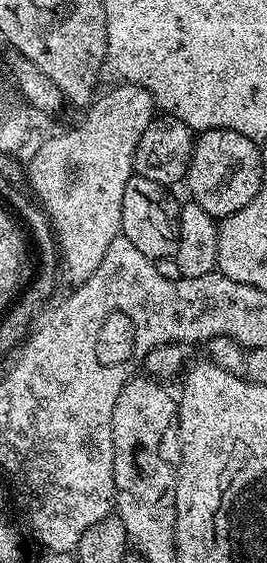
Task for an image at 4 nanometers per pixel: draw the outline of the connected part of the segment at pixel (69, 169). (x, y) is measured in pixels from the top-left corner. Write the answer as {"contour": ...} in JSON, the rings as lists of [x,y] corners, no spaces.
{"contour":[[[124,82],[118,85],[110,92],[102,91],[94,99],[84,113],[85,121],[78,128],[46,138],[35,158],[31,158],[27,164],[32,195],[37,197],[40,207],[45,209],[49,217],[49,223],[53,225],[53,235],[57,237],[64,271],[65,268],[69,271],[74,285],[84,284],[87,278],[91,278],[91,274],[95,274],[95,270],[99,270],[99,262],[103,262],[107,246],[111,246],[114,238],[121,235],[123,190],[135,175],[135,146],[139,138],[143,138],[143,130],[147,130],[147,126],[151,126],[155,119],[155,105],[147,90]]]}

